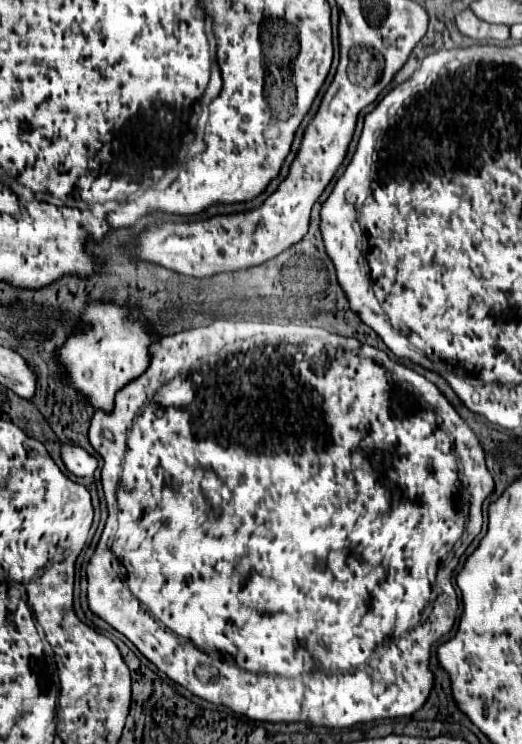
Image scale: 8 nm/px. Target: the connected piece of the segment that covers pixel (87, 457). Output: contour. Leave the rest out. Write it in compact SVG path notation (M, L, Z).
M63 445L61 457L75 477L91 477L97 469L97 459L79 445Z

